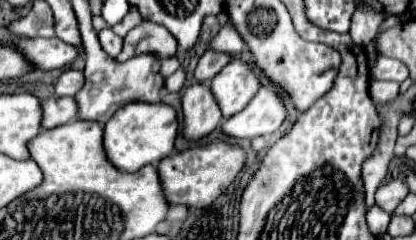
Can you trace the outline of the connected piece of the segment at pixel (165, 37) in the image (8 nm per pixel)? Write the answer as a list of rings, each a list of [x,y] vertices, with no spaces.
[[[142,19],[136,29],[128,31],[124,43],[126,45],[116,61],[128,61],[140,53],[154,53],[158,59],[166,59],[178,51],[178,43],[172,39],[172,33],[166,27],[152,23],[150,19]]]

